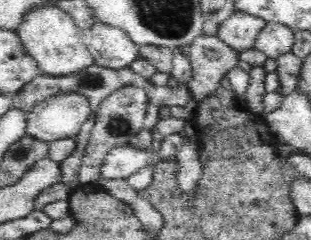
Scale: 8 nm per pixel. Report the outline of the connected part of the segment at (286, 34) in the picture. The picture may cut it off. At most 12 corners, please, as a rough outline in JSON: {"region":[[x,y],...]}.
{"region":[[268,23],[254,48],[276,60],[293,50],[295,29]]}

